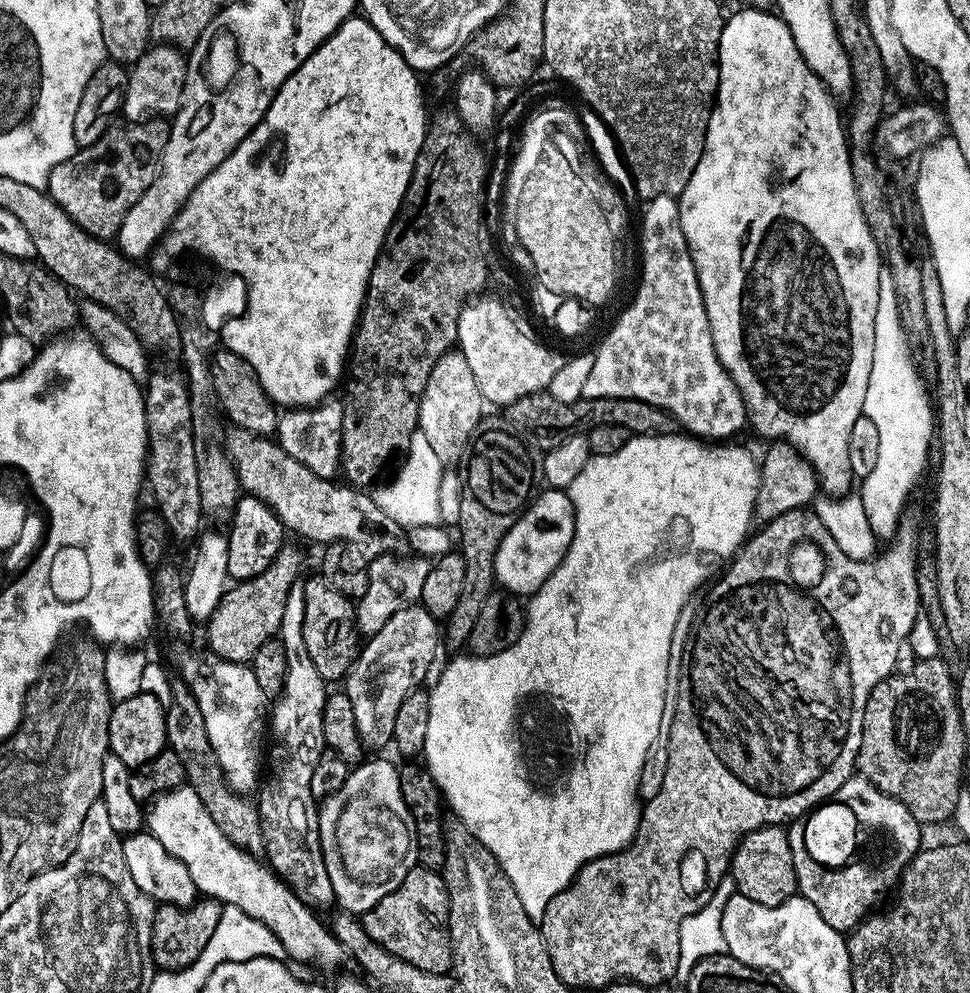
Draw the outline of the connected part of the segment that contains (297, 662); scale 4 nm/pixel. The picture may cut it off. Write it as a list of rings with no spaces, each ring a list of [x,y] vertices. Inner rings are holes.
[[[295,586],[289,591],[286,608],[283,611],[278,639],[286,646],[286,678],[284,689],[275,697],[270,708],[270,723],[267,725],[266,740],[266,775],[258,788],[258,809],[260,813],[261,832],[264,839],[264,853],[267,867],[292,889],[302,903],[313,910],[333,907],[336,904],[334,886],[330,886],[330,873],[326,871],[326,862],[322,858],[322,842],[320,841],[320,814],[318,802],[310,790],[310,777],[314,774],[314,766],[318,758],[325,752],[326,745],[322,726],[324,725],[324,703],[329,696],[326,681],[318,670],[314,670],[314,662],[310,662],[310,654],[306,654],[306,642],[302,639],[302,617],[306,615],[303,587]]]

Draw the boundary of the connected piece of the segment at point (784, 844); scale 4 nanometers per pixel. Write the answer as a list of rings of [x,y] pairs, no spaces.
[[[770,824],[767,828],[756,828],[752,832],[747,832],[732,853],[730,875],[736,883],[739,895],[750,898],[762,906],[773,908],[797,895],[794,858],[790,854],[787,831],[781,825]]]

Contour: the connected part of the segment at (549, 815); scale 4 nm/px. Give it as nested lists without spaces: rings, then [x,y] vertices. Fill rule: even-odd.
[[[669,434],[667,436],[631,436],[626,446],[622,446],[616,454],[606,454],[605,456],[593,455],[591,460],[586,462],[586,466],[582,466],[582,470],[578,473],[578,478],[574,478],[574,482],[570,482],[567,488],[568,497],[572,503],[574,510],[574,538],[570,542],[570,546],[566,550],[566,554],[562,558],[562,562],[550,574],[550,578],[546,578],[546,582],[537,592],[533,592],[526,604],[526,619],[524,621],[524,629],[518,638],[518,642],[514,642],[514,646],[510,646],[506,650],[502,650],[493,656],[473,656],[471,654],[456,654],[451,657],[449,664],[440,672],[440,677],[436,680],[436,685],[430,688],[428,692],[428,701],[430,702],[430,722],[426,726],[426,742],[424,743],[424,751],[422,753],[423,763],[426,765],[428,773],[434,778],[434,782],[439,786],[440,791],[446,801],[447,807],[451,809],[454,816],[461,820],[473,833],[477,836],[479,842],[486,846],[486,850],[496,856],[496,860],[500,863],[502,870],[510,882],[513,883],[514,889],[517,890],[519,898],[522,900],[522,905],[525,906],[527,914],[532,920],[539,922],[544,916],[544,911],[549,902],[563,888],[567,888],[571,884],[576,875],[580,873],[580,867],[583,864],[589,864],[594,858],[599,856],[609,856],[611,852],[621,852],[627,848],[628,844],[636,837],[636,827],[640,821],[641,805],[636,804],[636,791],[640,788],[640,775],[644,772],[644,763],[648,757],[651,757],[654,752],[654,746],[646,746],[646,744],[657,743],[658,738],[662,736],[662,729],[666,724],[666,708],[664,712],[664,699],[669,699],[670,684],[668,688],[668,663],[672,660],[672,639],[676,636],[676,627],[680,624],[680,615],[684,612],[684,607],[688,604],[688,596],[692,596],[696,592],[696,588],[703,589],[705,585],[713,579],[714,574],[706,574],[704,570],[654,570],[654,564],[648,562],[620,562],[620,560],[612,560],[610,552],[602,552],[602,542],[600,536],[602,532],[608,528],[608,524],[618,516],[618,492],[620,492],[620,462],[624,466],[624,514],[690,514],[690,558],[698,558],[700,562],[704,562],[706,566],[715,566],[719,569],[725,562],[731,561],[736,553],[744,547],[744,541],[748,539],[753,531],[754,517],[756,515],[756,499],[758,498],[758,486],[760,485],[760,465],[757,457],[752,457],[744,448],[739,448],[738,445],[732,444],[736,442],[696,442],[693,437],[688,434]],[[702,464],[728,464],[728,492],[704,492],[702,490]]]

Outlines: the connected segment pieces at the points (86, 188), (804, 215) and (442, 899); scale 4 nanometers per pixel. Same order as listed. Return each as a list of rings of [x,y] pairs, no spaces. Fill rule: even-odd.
[[[153,118],[139,122],[124,122],[121,125],[121,128],[105,127],[102,138],[98,138],[94,146],[81,148],[69,160],[54,166],[46,189],[52,200],[61,204],[80,227],[100,240],[111,241],[119,233],[130,206],[134,206],[134,202],[138,202],[138,198],[142,198],[142,194],[150,190],[154,178],[160,173],[162,154],[168,141],[170,124],[167,119]]]
[[[745,6],[741,12],[729,15],[720,35],[718,66],[720,85],[706,130],[702,158],[698,158],[698,166],[694,166],[690,182],[686,182],[686,190],[682,190],[678,197],[682,232],[686,234],[692,258],[704,258],[706,248],[728,248],[728,188],[738,188],[738,206],[762,206],[762,220],[766,220],[766,224],[760,224],[760,240],[752,240],[752,256],[744,256],[744,288],[700,288],[714,348],[720,364],[728,371],[734,386],[738,386],[742,394],[750,428],[752,424],[758,435],[765,436],[765,441],[783,442],[797,448],[810,462],[810,466],[814,466],[819,487],[829,497],[847,496],[853,491],[854,483],[850,470],[850,430],[854,427],[854,422],[858,422],[858,418],[864,415],[866,386],[870,386],[871,378],[870,366],[874,366],[874,324],[882,291],[882,257],[880,246],[874,242],[874,234],[867,225],[859,204],[858,190],[851,174],[846,124],[842,119],[842,112],[836,109],[837,101],[832,93],[820,81],[818,74],[814,74],[814,70],[806,66],[802,54],[798,54],[798,46],[794,46],[794,38],[786,22],[775,11]]]
[[[412,868],[406,878],[382,902],[363,913],[364,929],[376,944],[410,962],[423,972],[444,974],[452,968],[452,939],[448,933],[448,891],[437,869]]]

